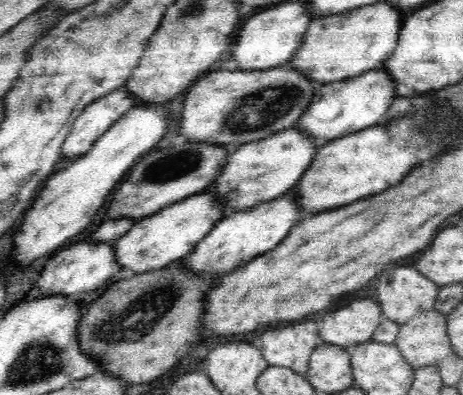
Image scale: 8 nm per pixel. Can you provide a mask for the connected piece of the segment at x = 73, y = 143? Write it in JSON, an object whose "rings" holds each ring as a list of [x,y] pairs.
{"rings":[[[125,85],[88,104],[73,122],[63,144],[63,161],[69,162],[87,153],[104,132],[135,105],[137,99],[133,98],[133,93],[129,93]]]}

